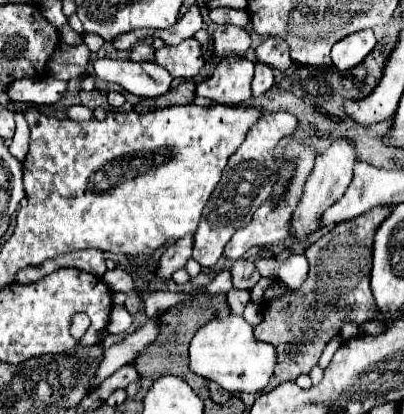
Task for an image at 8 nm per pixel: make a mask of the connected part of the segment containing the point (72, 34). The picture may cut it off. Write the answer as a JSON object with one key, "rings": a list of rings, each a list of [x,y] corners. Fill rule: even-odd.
{"rings":[[[62,25],[60,27],[60,37],[62,37],[62,41],[64,43],[68,43],[68,45],[80,45],[82,43],[82,35],[78,35],[72,27],[68,27],[68,25]]]}

